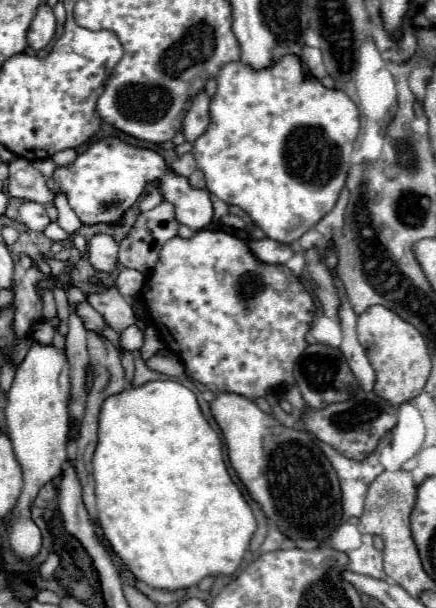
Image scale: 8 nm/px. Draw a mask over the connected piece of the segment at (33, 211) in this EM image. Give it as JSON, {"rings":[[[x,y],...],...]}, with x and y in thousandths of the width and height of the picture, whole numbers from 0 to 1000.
{"rings":[[[55,332],[46,339],[46,365],[60,368],[78,382],[101,382],[101,375],[115,368],[115,359],[96,336],[87,332]]]}

